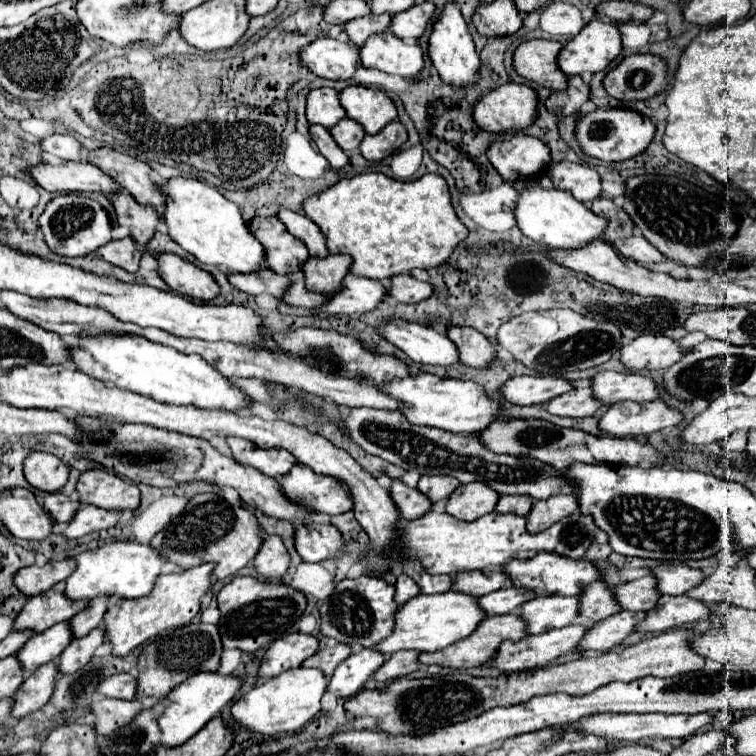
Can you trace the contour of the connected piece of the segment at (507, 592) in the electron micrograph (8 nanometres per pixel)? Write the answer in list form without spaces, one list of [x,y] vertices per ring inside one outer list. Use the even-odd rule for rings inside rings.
[[[515,586],[505,588],[505,590],[497,590],[493,594],[485,594],[479,598],[481,608],[487,614],[509,614],[509,612],[517,612],[525,602],[533,600],[537,594],[533,594],[533,590],[517,590]]]

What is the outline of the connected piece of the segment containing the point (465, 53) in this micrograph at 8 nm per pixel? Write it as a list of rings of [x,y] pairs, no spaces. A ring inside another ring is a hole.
[[[447,2],[445,8],[439,12],[431,26],[429,34],[429,58],[437,72],[441,74],[441,80],[451,84],[451,86],[467,86],[473,84],[479,78],[479,58],[475,44],[471,40],[471,34],[467,30],[467,22],[461,16],[461,10],[455,2]]]

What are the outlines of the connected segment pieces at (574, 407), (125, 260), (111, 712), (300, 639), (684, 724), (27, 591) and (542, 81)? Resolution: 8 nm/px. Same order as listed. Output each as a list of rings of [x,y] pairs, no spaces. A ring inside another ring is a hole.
[[[591,386],[571,390],[569,394],[561,394],[549,400],[547,410],[557,416],[593,416],[595,412],[603,412],[607,406],[601,406],[597,398],[593,398]]]
[[[123,238],[123,240],[111,240],[109,244],[101,246],[95,256],[103,258],[105,262],[111,262],[119,268],[125,268],[127,272],[137,272],[139,270],[139,260],[141,260],[141,254],[139,250],[135,248],[135,242],[133,238]]]
[[[101,698],[95,700],[91,706],[91,714],[95,716],[93,726],[97,734],[109,736],[113,730],[121,730],[125,722],[133,722],[137,712],[141,712],[143,706],[139,700],[109,700]]]
[[[293,632],[293,634],[281,636],[265,652],[265,658],[259,668],[259,676],[273,678],[289,668],[297,668],[317,650],[319,650],[319,638],[315,638],[313,634]]]
[[[595,714],[579,720],[577,728],[605,736],[607,740],[615,742],[639,742],[641,738],[689,738],[695,732],[699,732],[703,726],[711,724],[715,720],[715,714]]]
[[[73,558],[49,560],[45,566],[27,566],[15,574],[15,584],[25,596],[41,594],[63,582],[73,570]]]
[[[525,40],[521,42],[515,52],[513,52],[513,68],[517,70],[519,76],[523,76],[529,82],[535,82],[539,86],[545,86],[549,90],[563,90],[567,84],[567,76],[557,68],[557,54],[563,46],[553,40]]]

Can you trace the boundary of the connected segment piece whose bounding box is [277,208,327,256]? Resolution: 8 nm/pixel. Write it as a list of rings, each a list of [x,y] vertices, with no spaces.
[[[279,208],[277,218],[285,224],[285,228],[299,238],[301,242],[305,242],[309,256],[327,256],[327,246],[325,246],[325,238],[319,230],[319,226],[315,222],[311,222],[307,216],[293,212],[289,208]]]

